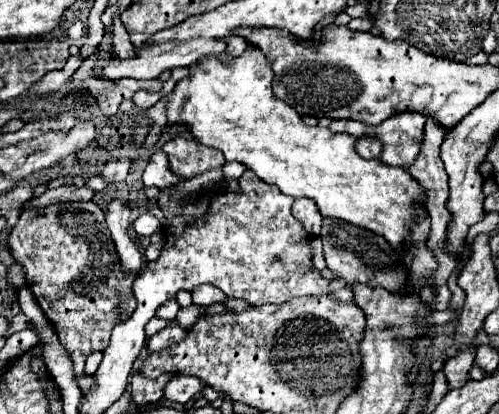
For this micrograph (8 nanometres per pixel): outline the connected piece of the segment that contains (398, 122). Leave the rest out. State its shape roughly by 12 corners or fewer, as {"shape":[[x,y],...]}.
{"shape":[[393,115],[377,127],[333,119],[333,133],[375,137],[383,163],[409,169],[423,143],[423,115]]}

